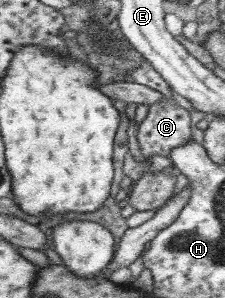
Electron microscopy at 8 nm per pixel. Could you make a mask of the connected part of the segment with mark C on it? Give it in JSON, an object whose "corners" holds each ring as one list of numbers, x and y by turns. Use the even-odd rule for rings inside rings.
{"corners":[[145,61,140,67,137,67,130,78,132,82,139,82,151,89,155,89,161,96,162,99,153,103,149,107,149,114,146,118,138,125,137,140,143,155,151,159,152,155,163,155,169,157,171,150,177,148,187,140,191,140,191,116,189,116,189,111,183,109,175,101,173,97,173,91,171,86,167,84,167,81,163,80,163,77,152,67,149,61]]}

